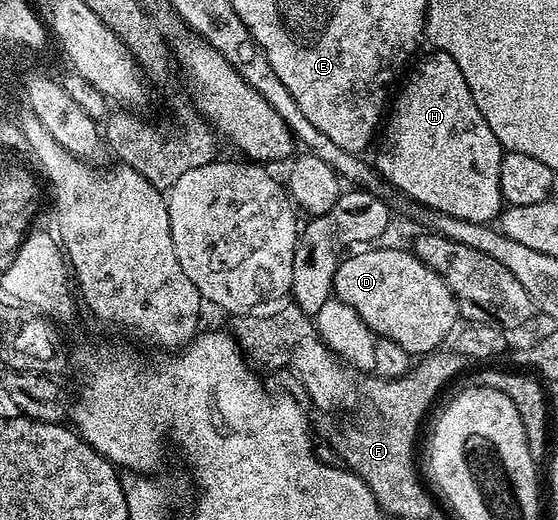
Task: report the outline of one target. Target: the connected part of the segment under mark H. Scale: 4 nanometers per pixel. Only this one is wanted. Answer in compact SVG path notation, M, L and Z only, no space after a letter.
M433 49L431 53L417 64L416 71L409 76L404 95L396 102L392 119L391 114L387 119L388 131L384 134L384 147L374 161L375 169L384 182L397 186L406 197L429 206L429 211L458 220L495 223L505 205L500 173L506 151L498 136L490 132L490 124L486 124L482 112L478 112L478 104L474 104L474 96L470 96L470 84L466 84L466 76L462 76L458 64L454 64L446 52Z

